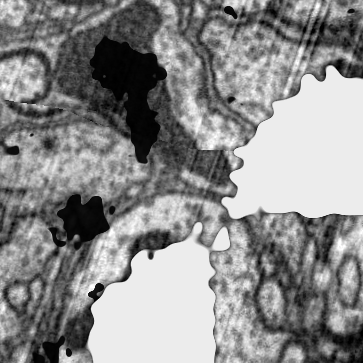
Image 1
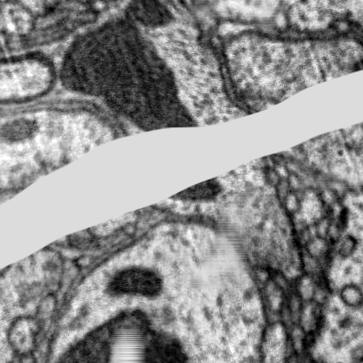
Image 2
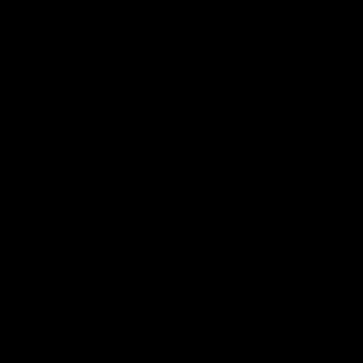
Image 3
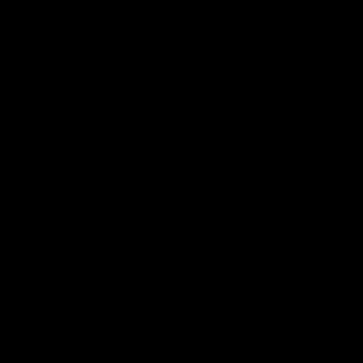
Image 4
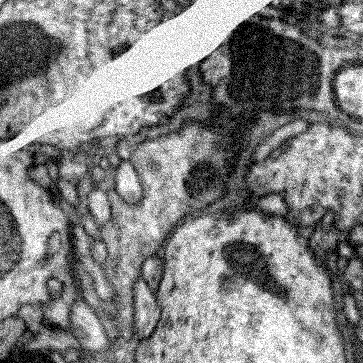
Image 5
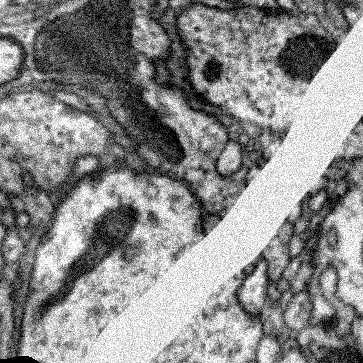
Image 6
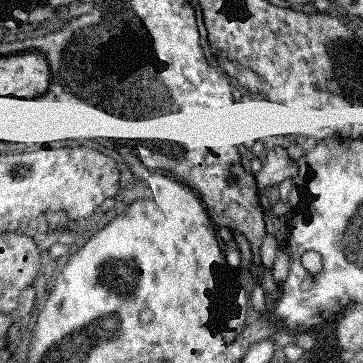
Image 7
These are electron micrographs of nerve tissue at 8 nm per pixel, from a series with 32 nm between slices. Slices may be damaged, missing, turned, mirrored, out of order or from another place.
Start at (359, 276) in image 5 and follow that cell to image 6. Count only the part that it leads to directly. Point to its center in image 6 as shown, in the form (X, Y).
(13, 247)

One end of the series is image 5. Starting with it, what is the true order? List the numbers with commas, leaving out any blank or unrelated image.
5, 6, 1, 7, 2

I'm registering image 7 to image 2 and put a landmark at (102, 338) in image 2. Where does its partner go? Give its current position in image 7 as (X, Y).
(80, 343)

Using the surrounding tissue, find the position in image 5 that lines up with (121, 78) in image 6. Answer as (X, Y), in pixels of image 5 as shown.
(239, 111)

